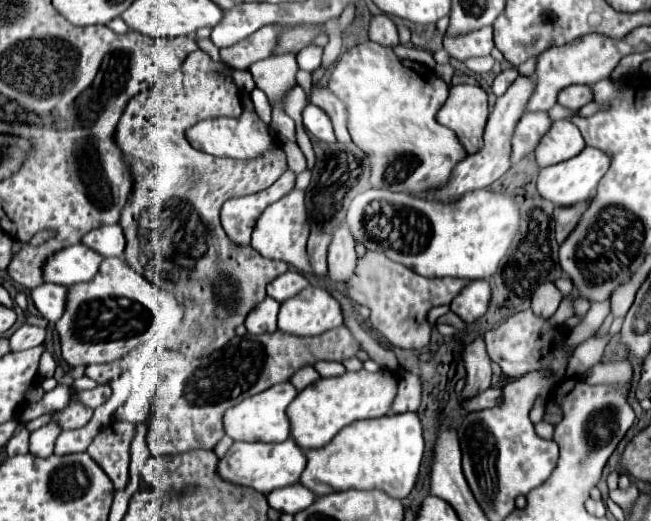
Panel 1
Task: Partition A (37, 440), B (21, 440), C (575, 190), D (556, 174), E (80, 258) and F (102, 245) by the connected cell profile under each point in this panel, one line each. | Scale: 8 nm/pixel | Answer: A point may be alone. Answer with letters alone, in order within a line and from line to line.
A
B
C D
E
F

